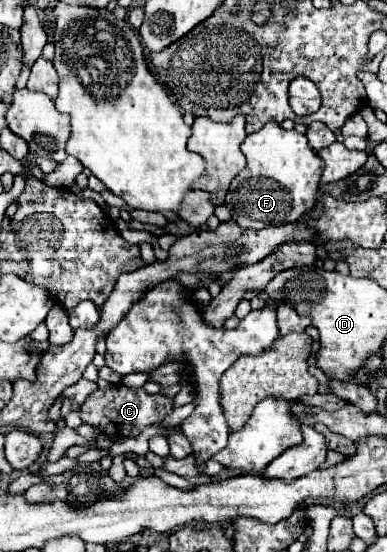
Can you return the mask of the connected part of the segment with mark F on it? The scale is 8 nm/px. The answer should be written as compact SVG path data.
M269 121L267 125L263 125L263 129L245 137L241 151L247 157L247 165L233 179L233 183L227 191L227 199L225 199L225 205L231 211L231 219L241 229L263 229L267 225L287 225L287 223L297 221L303 213L307 213L309 209L315 207L319 181L321 181L321 173L323 173L325 165L319 159L319 155L309 147L305 135L297 133L295 129L285 131L275 121Z

